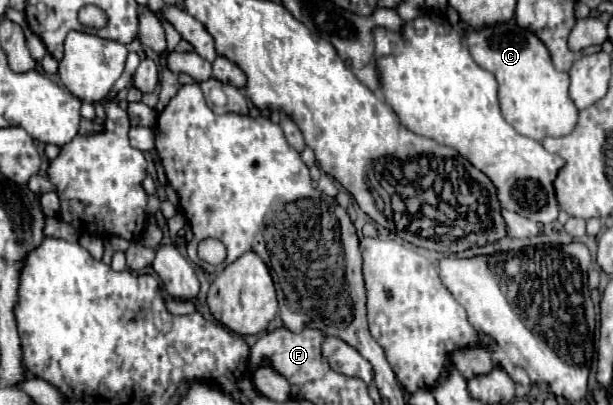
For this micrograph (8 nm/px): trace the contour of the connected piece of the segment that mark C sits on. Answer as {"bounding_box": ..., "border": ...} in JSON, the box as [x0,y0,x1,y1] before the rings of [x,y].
{"bounding_box":[467,21,577,141],"border":[[[515,21],[471,31],[467,47],[473,61],[491,71],[499,83],[499,105],[507,123],[511,123],[521,135],[541,141],[543,137],[567,135],[577,123],[577,107],[569,99],[569,75],[557,71],[551,63],[547,47],[527,29],[521,29]]]}

